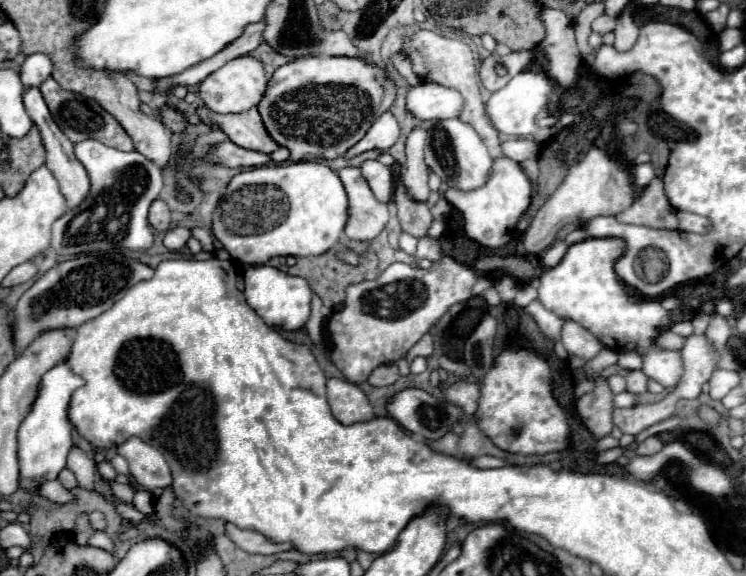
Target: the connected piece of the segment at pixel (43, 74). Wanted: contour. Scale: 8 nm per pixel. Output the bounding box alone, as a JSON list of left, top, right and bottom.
[22,53,54,87]

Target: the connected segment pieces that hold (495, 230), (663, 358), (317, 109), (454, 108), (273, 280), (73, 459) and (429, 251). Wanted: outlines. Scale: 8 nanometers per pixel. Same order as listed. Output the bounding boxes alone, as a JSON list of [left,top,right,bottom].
[[444,157,532,247],[542,239,684,387],[258,57,394,161],[408,83,464,121],[244,265,312,331],[68,447,96,489],[414,237,444,261]]

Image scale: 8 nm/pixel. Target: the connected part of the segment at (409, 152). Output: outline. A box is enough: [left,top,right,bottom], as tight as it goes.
[402,127,430,203]

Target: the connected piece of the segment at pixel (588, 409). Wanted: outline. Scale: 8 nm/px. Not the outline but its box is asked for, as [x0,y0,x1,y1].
[576,377,614,439]

